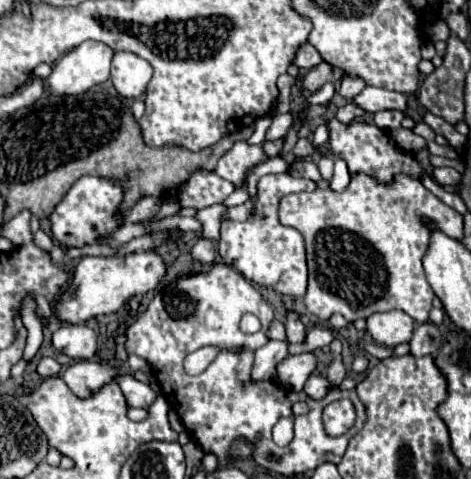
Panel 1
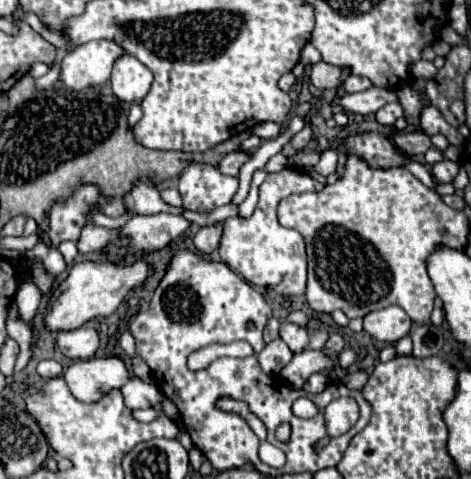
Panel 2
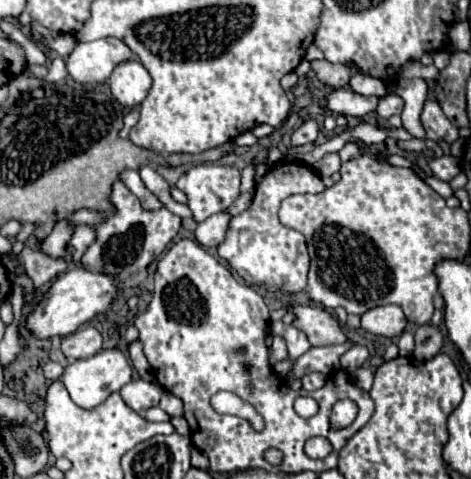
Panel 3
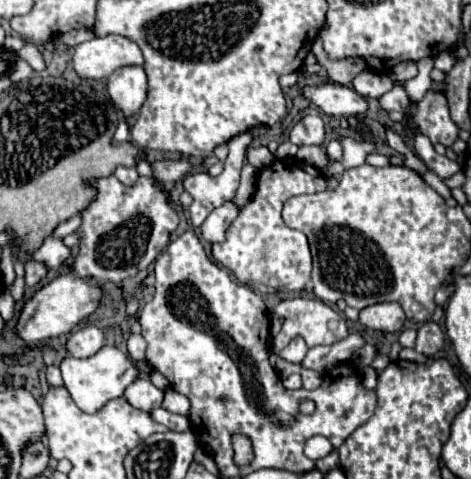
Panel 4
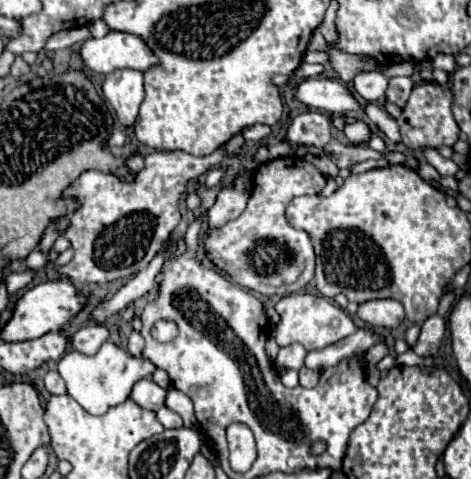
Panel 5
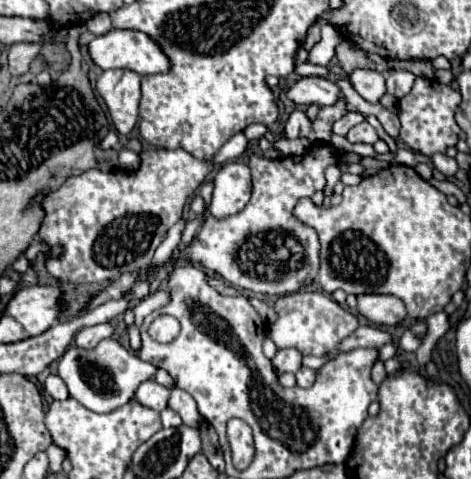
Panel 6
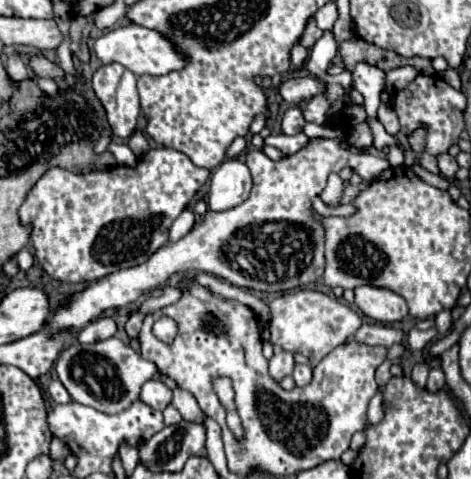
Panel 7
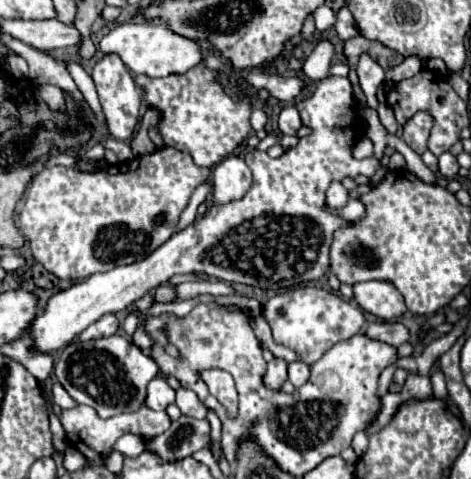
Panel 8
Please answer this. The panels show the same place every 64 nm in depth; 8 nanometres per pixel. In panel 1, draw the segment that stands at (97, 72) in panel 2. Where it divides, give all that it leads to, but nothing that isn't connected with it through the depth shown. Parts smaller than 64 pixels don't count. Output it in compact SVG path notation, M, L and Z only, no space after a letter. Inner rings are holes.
M88 40L64 54L48 76L44 76L44 90L54 96L84 94L90 86L102 84L110 78L110 60L114 50L106 44Z

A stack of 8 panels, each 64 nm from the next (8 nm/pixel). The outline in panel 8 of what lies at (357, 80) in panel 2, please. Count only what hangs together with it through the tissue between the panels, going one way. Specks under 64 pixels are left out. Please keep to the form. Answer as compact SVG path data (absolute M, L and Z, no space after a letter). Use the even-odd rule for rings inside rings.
M360 56L358 80L360 80L360 88L366 96L366 104L370 108L377 109L378 98L376 98L376 92L384 84L384 70L370 56Z

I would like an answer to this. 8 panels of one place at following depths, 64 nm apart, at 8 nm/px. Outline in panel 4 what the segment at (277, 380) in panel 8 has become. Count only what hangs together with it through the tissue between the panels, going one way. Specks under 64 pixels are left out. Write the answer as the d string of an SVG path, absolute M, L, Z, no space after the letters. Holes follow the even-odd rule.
M296 336L296 338L292 338L292 340L290 340L290 344L288 344L284 350L280 350L278 354L280 354L284 360L288 360L288 362L300 364L300 360L304 360L306 352L308 352L306 342L304 342L300 336Z

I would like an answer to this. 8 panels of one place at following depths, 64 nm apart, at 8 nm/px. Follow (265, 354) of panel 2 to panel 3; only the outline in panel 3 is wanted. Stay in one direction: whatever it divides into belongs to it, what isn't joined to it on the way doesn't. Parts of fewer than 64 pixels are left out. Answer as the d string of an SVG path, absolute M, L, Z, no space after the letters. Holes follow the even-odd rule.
M275 335L268 355L270 366L273 367L276 362L287 358L288 353L285 340L282 337Z

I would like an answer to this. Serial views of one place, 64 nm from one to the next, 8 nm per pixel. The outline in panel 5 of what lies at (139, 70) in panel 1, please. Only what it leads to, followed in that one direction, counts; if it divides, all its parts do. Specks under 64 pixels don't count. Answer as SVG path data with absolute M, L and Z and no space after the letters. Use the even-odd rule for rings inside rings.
M116 70L106 76L102 84L106 100L116 110L118 120L124 126L134 124L138 116L138 108L144 100L144 82L142 72L136 70Z

